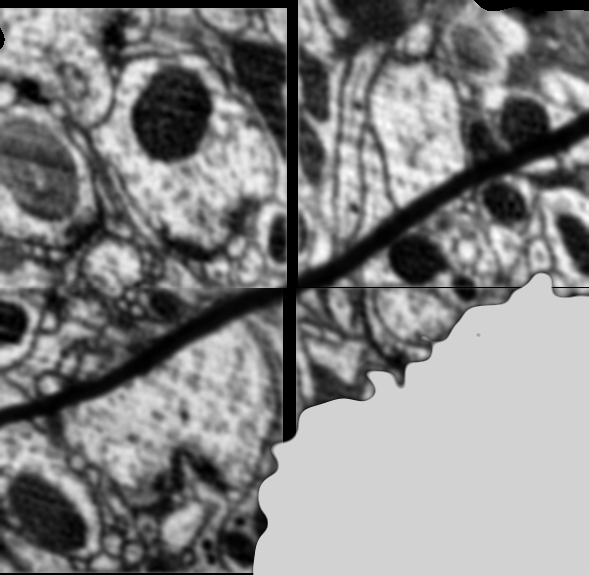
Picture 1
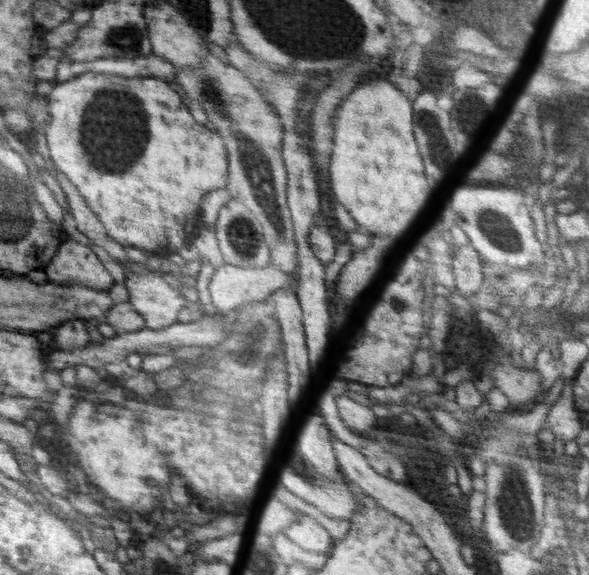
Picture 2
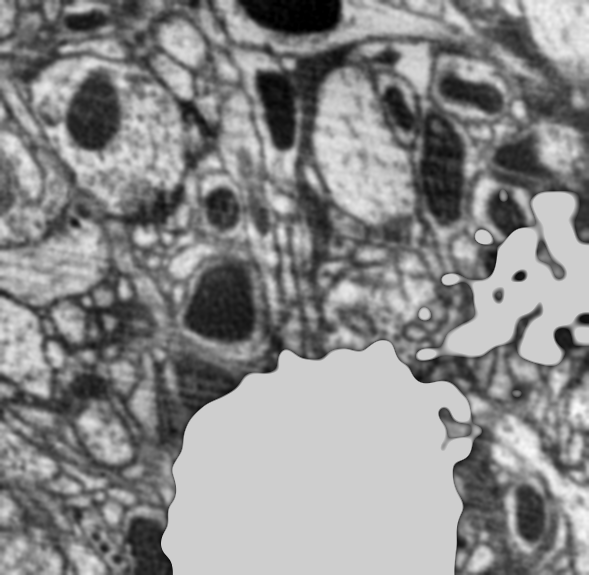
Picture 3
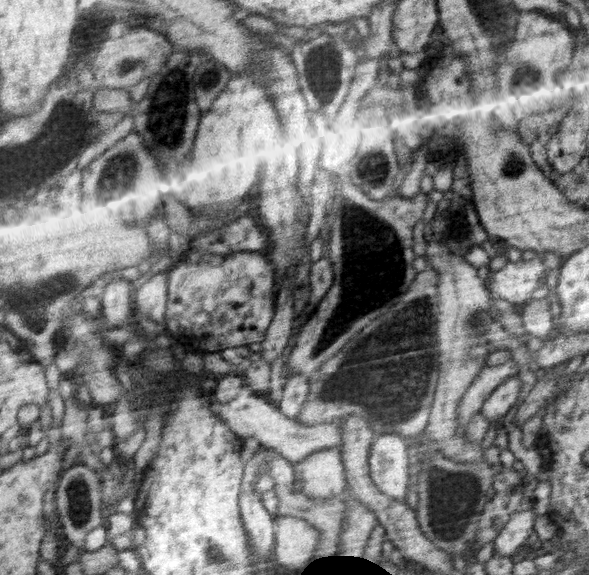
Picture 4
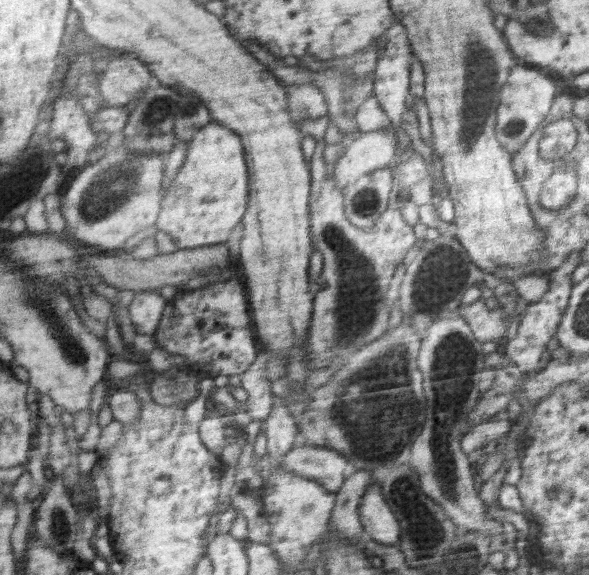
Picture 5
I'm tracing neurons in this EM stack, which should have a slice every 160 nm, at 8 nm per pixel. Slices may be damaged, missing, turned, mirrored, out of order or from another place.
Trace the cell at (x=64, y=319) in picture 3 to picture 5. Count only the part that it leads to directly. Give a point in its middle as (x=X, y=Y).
(x=487, y=325)

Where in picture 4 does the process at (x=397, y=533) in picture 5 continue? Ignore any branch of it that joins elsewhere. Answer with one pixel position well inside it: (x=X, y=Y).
(x=387, y=463)

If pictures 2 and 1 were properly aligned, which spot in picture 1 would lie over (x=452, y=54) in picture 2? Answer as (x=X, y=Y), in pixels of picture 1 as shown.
(x=509, y=60)

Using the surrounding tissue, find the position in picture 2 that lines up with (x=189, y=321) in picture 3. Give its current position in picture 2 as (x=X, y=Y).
(x=220, y=354)

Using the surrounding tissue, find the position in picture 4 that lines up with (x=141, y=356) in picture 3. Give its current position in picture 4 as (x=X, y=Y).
(x=461, y=317)

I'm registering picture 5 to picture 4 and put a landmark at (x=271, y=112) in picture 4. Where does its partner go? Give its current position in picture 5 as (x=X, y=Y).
(x=251, y=145)

